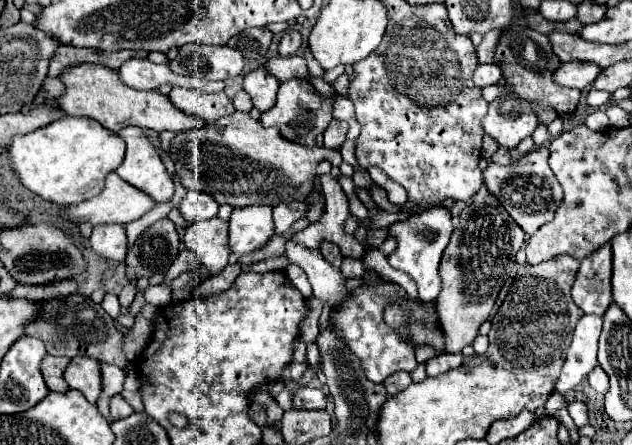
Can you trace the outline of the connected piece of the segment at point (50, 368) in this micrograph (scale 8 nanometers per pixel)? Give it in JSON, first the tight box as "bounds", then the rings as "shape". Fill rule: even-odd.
{"bounds":[42,355,70,393],"shape":[[[52,355],[44,357],[42,375],[44,375],[44,381],[50,391],[56,391],[56,393],[68,391],[68,385],[64,381],[64,369],[68,367],[68,363],[70,363],[68,357],[52,357]]]}

